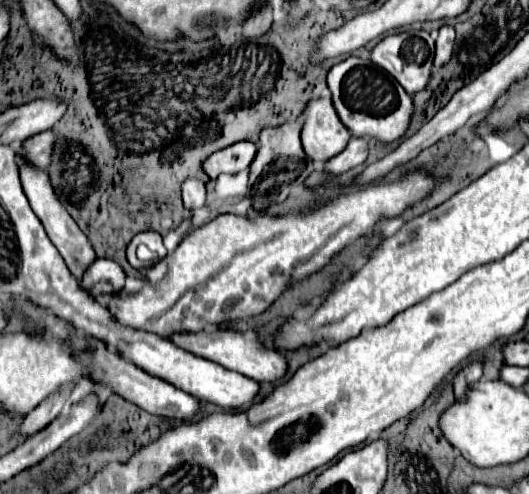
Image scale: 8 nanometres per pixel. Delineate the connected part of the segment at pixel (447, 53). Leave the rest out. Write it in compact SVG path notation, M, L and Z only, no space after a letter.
M441 26L439 38L437 38L437 44L435 44L437 46L435 48L435 62L433 62L435 70L445 66L451 60L453 44L455 44L455 30L453 30L453 26Z

